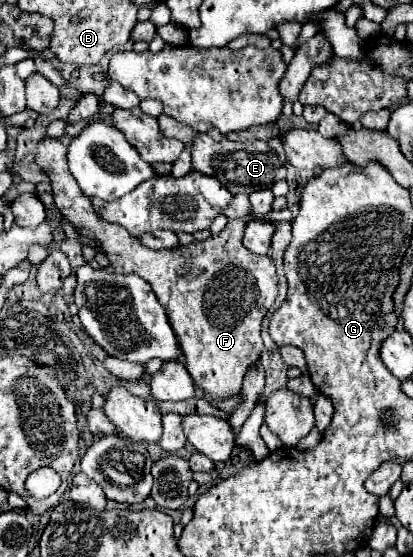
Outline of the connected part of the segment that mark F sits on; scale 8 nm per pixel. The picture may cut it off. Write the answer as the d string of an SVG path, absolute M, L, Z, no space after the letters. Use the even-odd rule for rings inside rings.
M44 136L34 156L36 164L50 176L60 214L72 224L80 224L82 236L98 238L116 274L138 274L150 282L178 336L184 364L204 394L222 400L240 392L246 370L258 362L264 350L260 336L262 318L278 296L272 258L258 256L242 244L244 228L250 218L230 220L220 234L212 234L202 242L194 240L188 246L180 244L180 248L150 250L138 244L124 228L96 216L90 198L80 192L76 178L68 170L66 154L68 146L58 138Z

